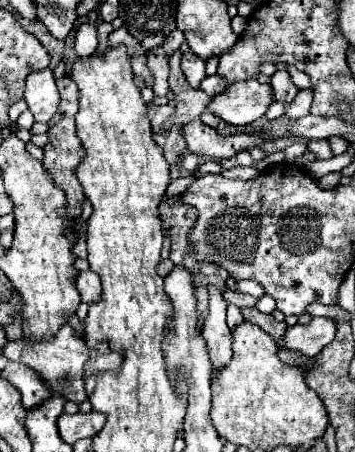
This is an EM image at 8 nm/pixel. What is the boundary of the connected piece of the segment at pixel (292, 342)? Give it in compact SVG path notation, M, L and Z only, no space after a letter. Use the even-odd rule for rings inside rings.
M314 317L306 325L288 327L284 345L292 351L300 351L306 357L316 357L322 347L326 347L336 333L336 321L328 317Z

